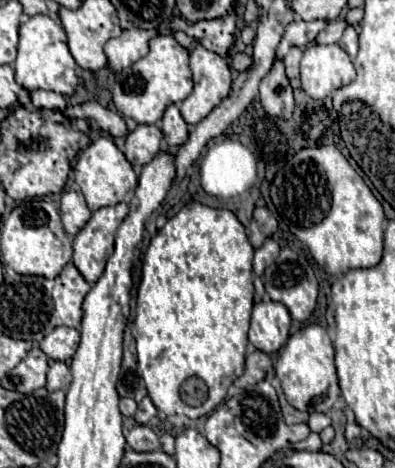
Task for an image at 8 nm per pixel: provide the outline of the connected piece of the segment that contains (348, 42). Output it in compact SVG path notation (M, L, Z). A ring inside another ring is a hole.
M346 27L346 31L344 31L344 35L342 35L338 45L350 55L350 59L354 59L356 51L358 51L358 33L356 33L356 29L354 27Z

